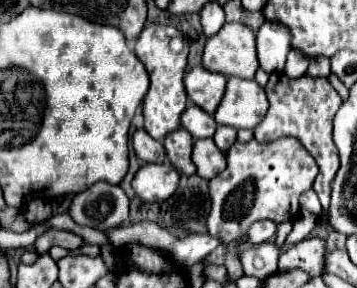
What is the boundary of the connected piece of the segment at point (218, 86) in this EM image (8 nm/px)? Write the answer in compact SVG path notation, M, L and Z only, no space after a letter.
M193 67L185 75L185 91L189 101L201 107L205 113L213 115L223 93L225 93L227 77L221 73L205 71L203 67Z

